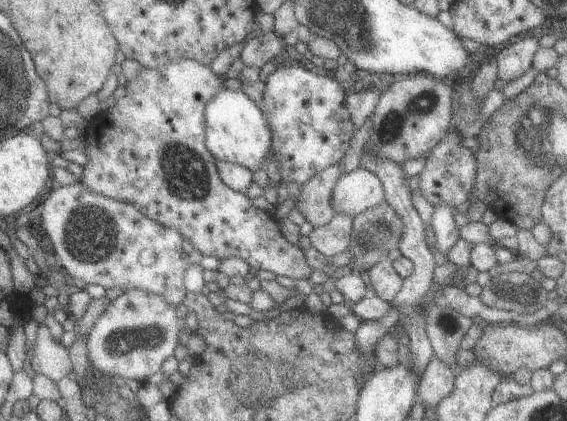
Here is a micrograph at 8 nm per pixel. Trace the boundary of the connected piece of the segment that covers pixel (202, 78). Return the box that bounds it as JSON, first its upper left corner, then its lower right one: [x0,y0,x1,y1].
[79,59,312,280]

